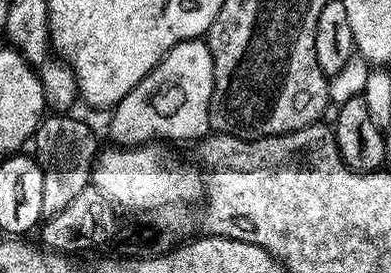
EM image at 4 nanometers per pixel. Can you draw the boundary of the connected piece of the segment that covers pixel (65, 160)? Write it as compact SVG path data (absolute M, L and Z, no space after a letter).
M48 114L35 131L34 147L41 169L41 209L44 216L50 217L61 213L79 193L88 190L91 168L95 166L95 156L101 150L101 143L95 140L89 124L71 115Z

